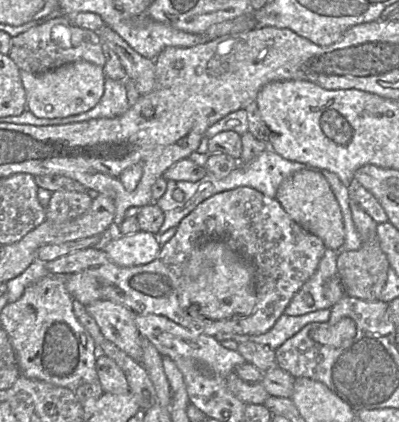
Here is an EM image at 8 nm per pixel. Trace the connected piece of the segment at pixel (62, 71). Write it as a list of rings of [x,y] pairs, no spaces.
[[[77,61],[56,69],[32,74],[20,70],[26,92],[27,108],[38,118],[65,118],[92,109],[104,93],[106,74],[104,68],[87,61]]]

